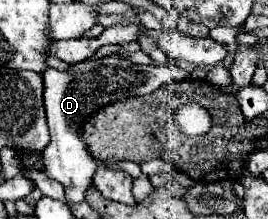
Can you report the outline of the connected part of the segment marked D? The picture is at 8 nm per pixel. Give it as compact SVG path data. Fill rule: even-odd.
M109 55L103 59L89 57L87 61L73 63L69 69L59 71L47 67L43 73L45 81L45 111L47 111L47 125L51 133L51 143L43 151L43 173L49 179L55 179L65 185L67 201L79 203L85 199L85 191L91 185L93 173L97 169L97 159L89 153L83 141L83 125L85 121L97 113L99 109L107 107L109 103L149 95L159 89L163 83L169 81L183 81L189 77L189 71L171 65L135 65L131 59Z

